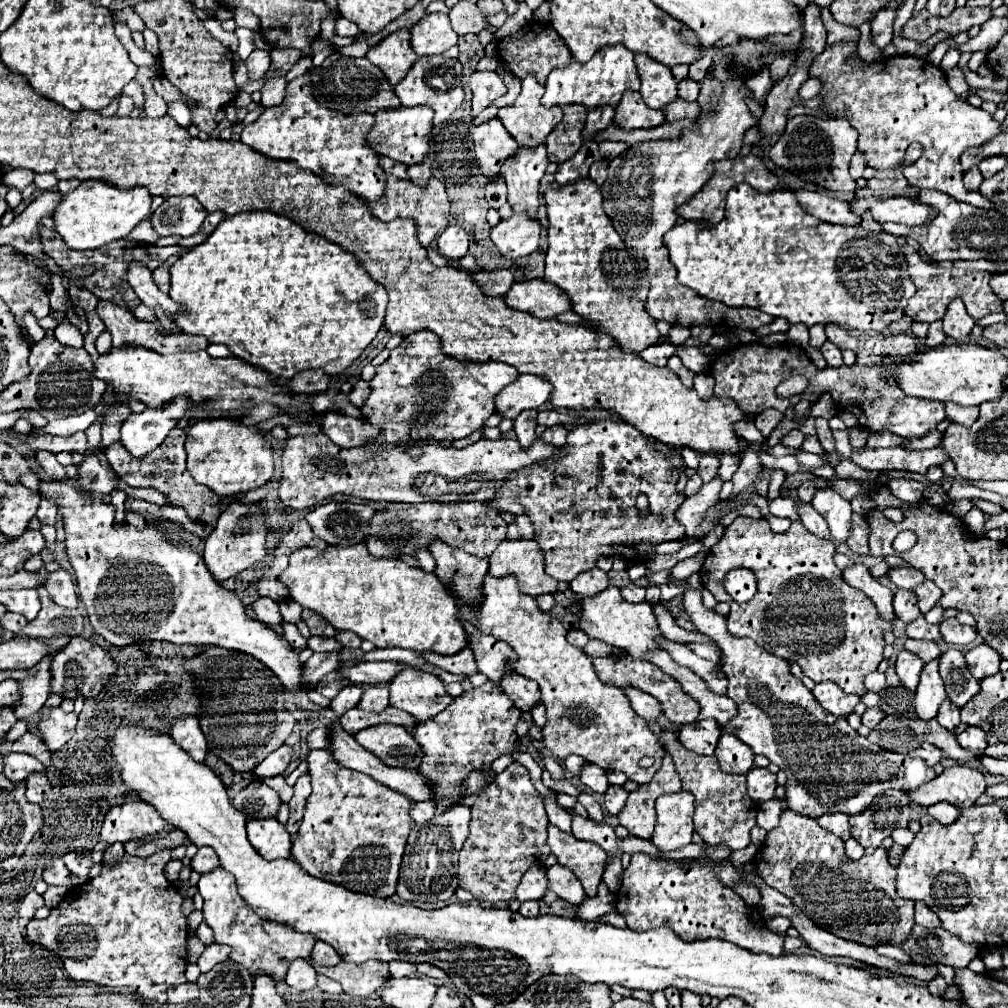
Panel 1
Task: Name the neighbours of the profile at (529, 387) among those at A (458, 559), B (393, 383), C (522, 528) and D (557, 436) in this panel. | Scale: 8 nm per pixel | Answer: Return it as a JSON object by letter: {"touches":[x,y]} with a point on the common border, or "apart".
{"A":"apart","B":{"touches":[500,391]},"C":"apart","D":"apart"}

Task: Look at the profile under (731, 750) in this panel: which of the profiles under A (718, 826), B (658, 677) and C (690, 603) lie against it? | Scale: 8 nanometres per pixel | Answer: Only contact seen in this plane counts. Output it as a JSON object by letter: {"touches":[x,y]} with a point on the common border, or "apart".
{"A":{"touches":[726,771]},"B":"apart","C":{"touches":[741,740]}}

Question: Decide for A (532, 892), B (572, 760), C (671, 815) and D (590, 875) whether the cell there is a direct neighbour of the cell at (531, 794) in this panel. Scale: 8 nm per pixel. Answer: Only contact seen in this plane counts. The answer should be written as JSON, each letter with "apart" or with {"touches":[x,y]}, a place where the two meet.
{"A":{"touches":[523,875]},"B":"apart","C":"apart","D":{"touches":[547,838]}}

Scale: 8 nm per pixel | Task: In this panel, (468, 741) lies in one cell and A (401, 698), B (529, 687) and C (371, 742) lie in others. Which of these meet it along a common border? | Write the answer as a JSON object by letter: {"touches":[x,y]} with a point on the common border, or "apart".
{"A":{"touches":[438,712]},"B":{"touches":[509,698]},"C":{"touches":[420,747]}}

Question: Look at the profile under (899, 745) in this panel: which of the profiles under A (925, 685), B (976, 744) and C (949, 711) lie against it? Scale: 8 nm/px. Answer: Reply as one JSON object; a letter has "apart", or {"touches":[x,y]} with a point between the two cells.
{"A":{"touches":[925,719]},"B":{"touches":[965,747]},"C":{"touches":[943,726]}}

